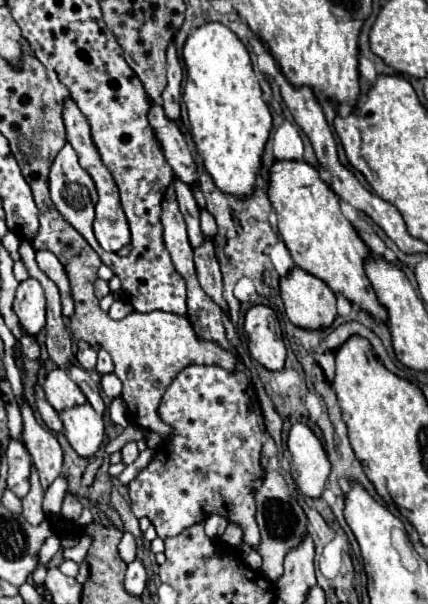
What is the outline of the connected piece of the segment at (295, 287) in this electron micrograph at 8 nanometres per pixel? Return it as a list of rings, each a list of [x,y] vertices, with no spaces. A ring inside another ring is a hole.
[[[294,266],[280,278],[280,296],[292,324],[318,330],[336,318],[336,296],[326,282]]]

